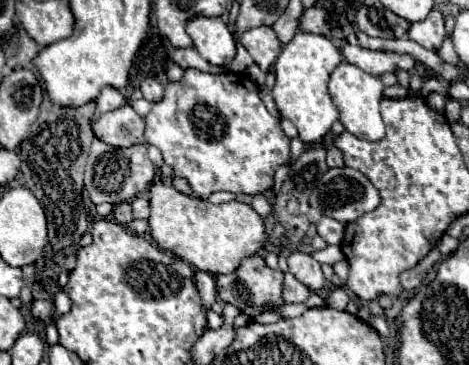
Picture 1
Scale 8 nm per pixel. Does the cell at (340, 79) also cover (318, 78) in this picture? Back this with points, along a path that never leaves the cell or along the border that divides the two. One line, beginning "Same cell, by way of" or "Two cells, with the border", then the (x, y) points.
Two cells, with the border (339, 120), (339, 109), (334, 105), (330, 97), (328, 85), (330, 75), (343, 60)

